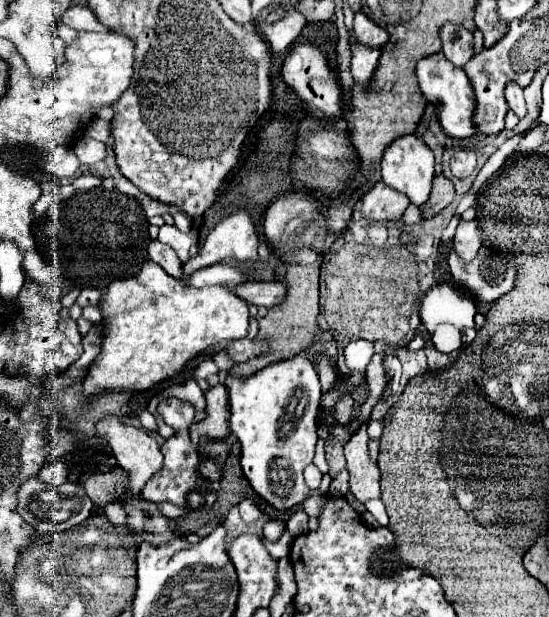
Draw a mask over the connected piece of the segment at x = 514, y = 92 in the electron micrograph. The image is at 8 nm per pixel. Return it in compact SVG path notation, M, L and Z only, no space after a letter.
M509 82L509 84L507 84L505 98L507 98L509 108L511 108L519 118L523 118L523 116L527 114L525 100L523 100L523 88L519 88L519 86L517 86L517 82Z

